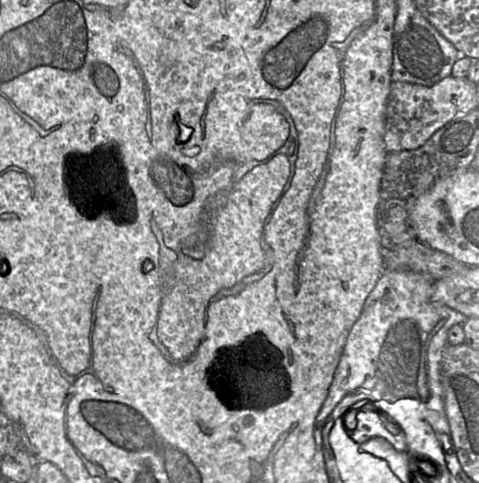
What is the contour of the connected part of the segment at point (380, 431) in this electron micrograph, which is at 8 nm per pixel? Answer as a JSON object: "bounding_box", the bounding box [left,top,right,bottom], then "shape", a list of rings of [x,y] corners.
{"bounding_box":[350,410,404,450],"shape":[[[359,410],[351,417],[354,423],[350,425],[350,437],[354,442],[363,444],[374,437],[381,437],[392,443],[396,449],[404,450],[400,447],[402,445],[400,428],[382,413]]]}

